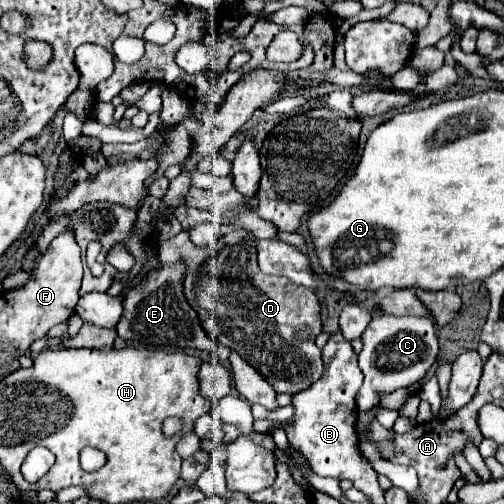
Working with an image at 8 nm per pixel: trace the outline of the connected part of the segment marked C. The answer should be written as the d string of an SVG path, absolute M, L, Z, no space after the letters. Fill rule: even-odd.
M373 317L361 339L363 349L359 353L359 367L365 375L363 387L357 395L357 407L361 411L369 411L377 405L377 393L391 393L417 383L437 361L439 345L435 323L427 317Z

